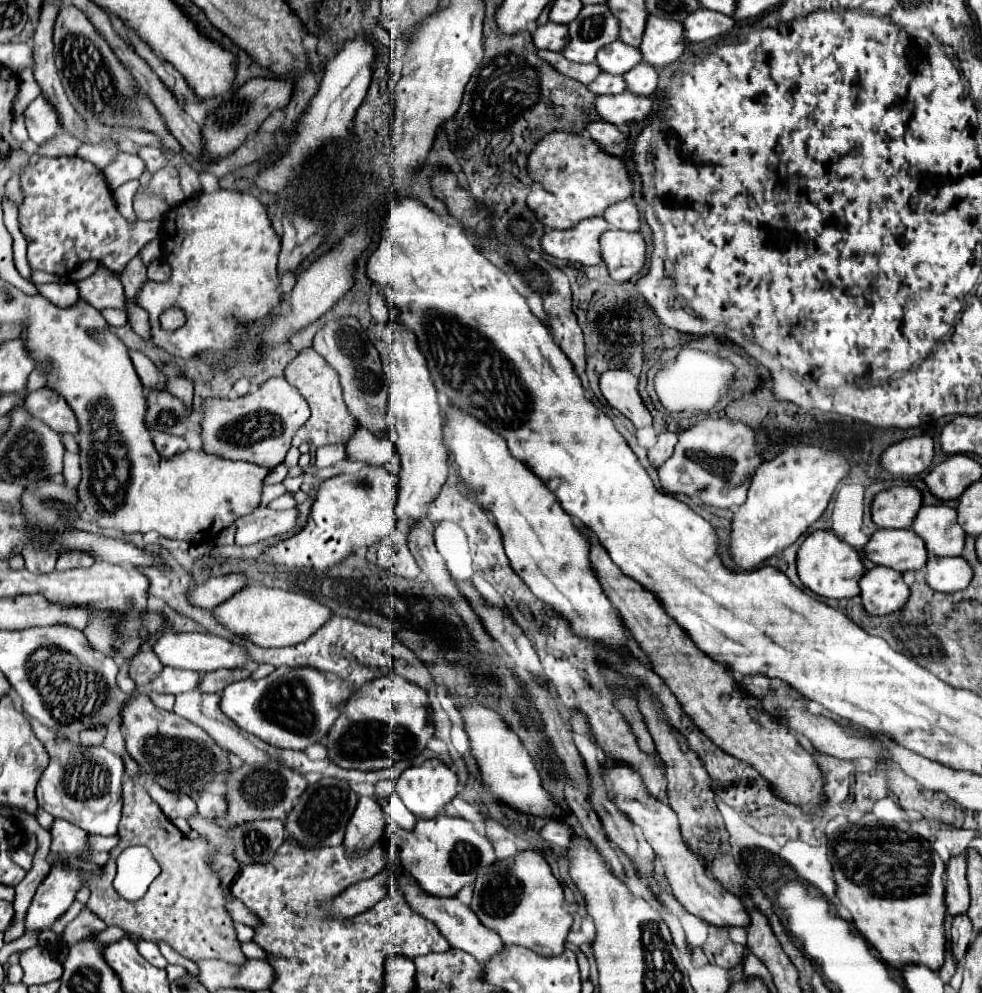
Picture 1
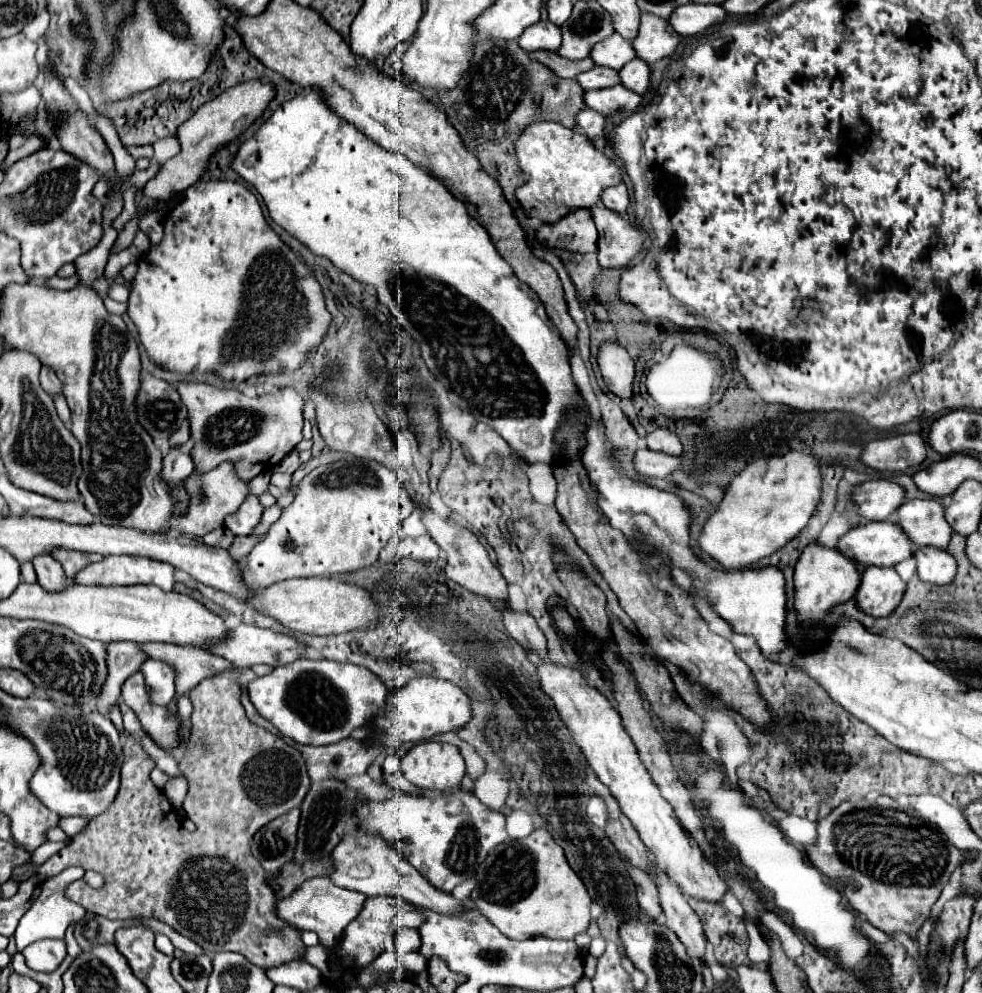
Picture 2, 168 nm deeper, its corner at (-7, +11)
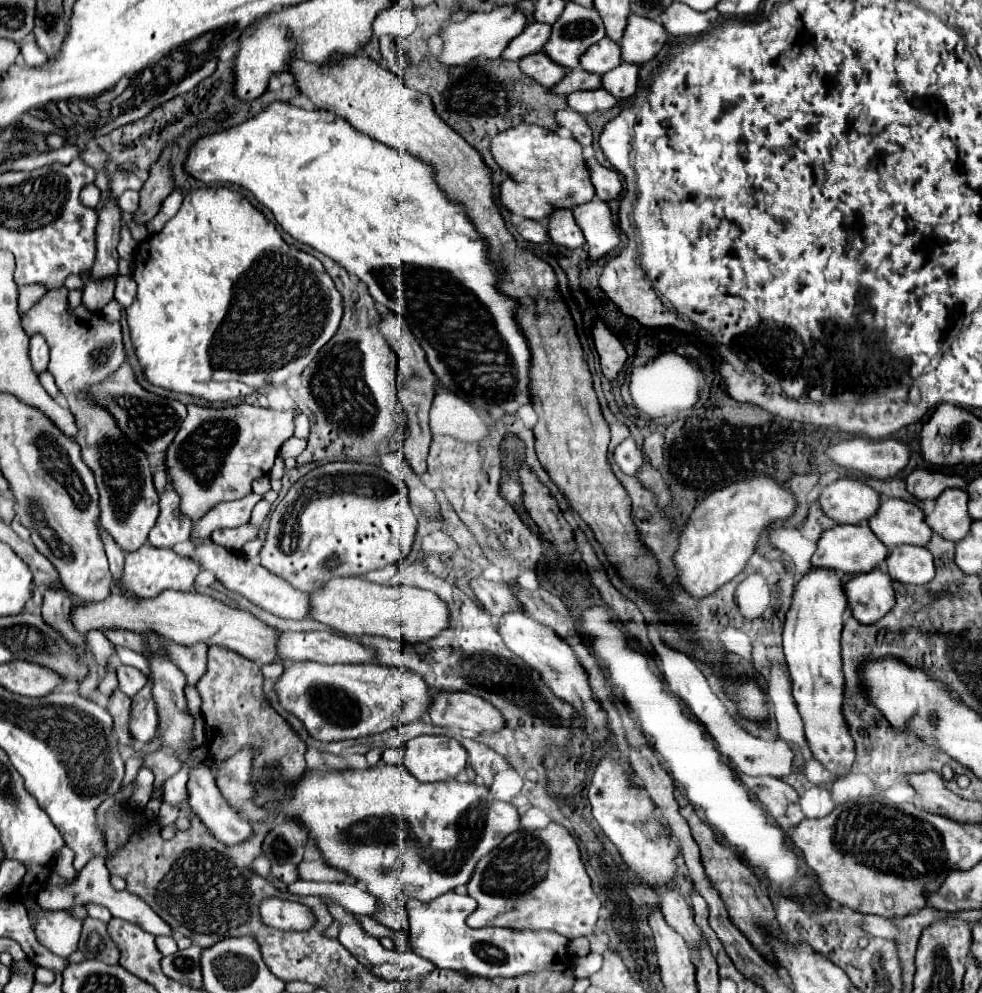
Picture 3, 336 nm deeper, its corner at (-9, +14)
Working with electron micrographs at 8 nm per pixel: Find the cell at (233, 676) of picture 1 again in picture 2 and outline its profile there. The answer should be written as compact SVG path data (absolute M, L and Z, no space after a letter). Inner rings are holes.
M143 643L141 649L151 659L161 659L177 671L177 695L185 695L203 679L215 677L217 673L233 667L227 659L209 655L207 651L201 651L197 647L181 647L173 643Z

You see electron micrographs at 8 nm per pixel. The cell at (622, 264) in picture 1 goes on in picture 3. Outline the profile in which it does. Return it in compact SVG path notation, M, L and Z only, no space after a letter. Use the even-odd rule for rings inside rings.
M597 196L587 204L575 206L573 216L585 236L591 260L603 258L609 250L613 250L619 244L619 232L613 226L611 210Z

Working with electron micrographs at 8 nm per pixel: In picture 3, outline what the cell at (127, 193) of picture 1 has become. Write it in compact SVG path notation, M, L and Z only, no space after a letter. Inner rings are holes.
M21 42L21 52L19 52L19 60L27 66L39 66L47 60L47 56L37 48L35 42Z

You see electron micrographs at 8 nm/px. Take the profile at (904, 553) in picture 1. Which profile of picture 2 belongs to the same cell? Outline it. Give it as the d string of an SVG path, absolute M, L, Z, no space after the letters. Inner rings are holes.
M869 521L851 529L845 537L841 537L835 545L841 553L855 559L859 565L877 565L877 567L895 567L897 563L911 559L915 555L915 545L903 527L895 521Z

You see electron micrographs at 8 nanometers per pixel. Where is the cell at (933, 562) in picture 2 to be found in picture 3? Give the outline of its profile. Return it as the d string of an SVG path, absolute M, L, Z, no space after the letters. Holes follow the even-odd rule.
M895 546L885 562L891 580L901 584L927 584L935 576L931 554L923 546Z

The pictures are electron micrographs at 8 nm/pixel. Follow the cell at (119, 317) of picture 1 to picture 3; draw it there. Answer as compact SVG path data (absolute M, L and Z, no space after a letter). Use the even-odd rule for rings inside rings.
M111 300L111 302L101 310L101 314L105 316L107 322L117 322L117 320L121 318L121 306L117 304L117 300Z

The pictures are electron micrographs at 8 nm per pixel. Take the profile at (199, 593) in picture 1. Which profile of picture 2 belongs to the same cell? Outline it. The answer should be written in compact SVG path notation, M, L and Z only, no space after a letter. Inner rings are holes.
M347 461L327 465L323 469L317 467L297 485L295 501L283 509L281 517L271 525L265 539L255 543L247 561L241 565L245 587L257 591L293 577L337 575L369 567L377 561L379 551L397 535L413 509L413 501L401 477L379 461Z

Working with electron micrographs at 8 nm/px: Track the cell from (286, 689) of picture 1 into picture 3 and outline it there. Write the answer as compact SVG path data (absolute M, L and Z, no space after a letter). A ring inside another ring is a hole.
M295 662L277 680L277 694L285 710L295 714L311 736L327 742L361 738L417 722L433 700L429 686L419 674L407 668L379 664Z

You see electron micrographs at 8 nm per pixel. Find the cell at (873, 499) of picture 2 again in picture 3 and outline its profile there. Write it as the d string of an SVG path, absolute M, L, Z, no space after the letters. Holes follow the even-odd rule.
M839 478L821 490L819 504L837 524L865 524L879 508L881 496L861 480Z

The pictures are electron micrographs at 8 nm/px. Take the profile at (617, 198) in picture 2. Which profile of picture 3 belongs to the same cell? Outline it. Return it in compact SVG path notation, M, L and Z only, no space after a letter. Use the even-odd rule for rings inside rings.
M587 156L587 158L585 158L585 166L587 166L587 170L589 170L591 182L593 182L593 186L595 186L595 190L597 190L597 196L599 196L601 200L607 202L607 200L613 200L613 198L619 196L619 192L621 192L621 182L619 182L619 174L617 174L615 170L601 166L601 164L595 160L595 156Z

